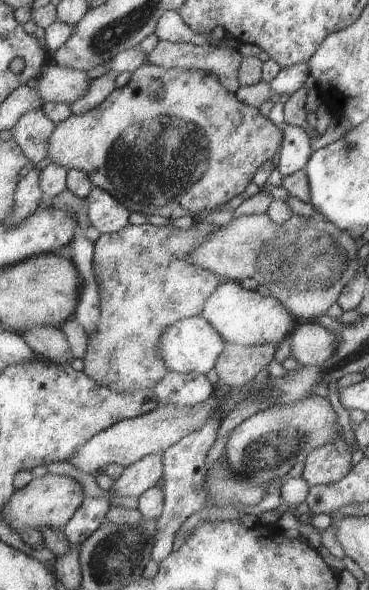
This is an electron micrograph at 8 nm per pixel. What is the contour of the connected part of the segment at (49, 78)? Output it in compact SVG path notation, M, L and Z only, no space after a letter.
M51 58L47 64L42 65L42 71L36 80L36 93L42 97L44 103L70 105L88 93L91 81L86 71L60 67Z

